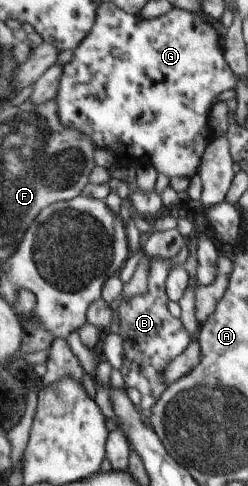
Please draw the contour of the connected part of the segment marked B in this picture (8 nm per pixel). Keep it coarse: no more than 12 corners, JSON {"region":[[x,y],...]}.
{"region":[[170,259],[116,308],[126,387],[149,413],[191,336],[167,309]]}

